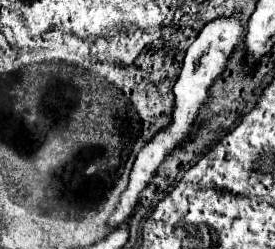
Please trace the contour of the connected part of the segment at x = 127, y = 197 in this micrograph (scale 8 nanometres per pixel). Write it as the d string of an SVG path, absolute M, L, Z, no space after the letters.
M229 16L229 18L217 18L213 22L209 22L201 32L199 36L195 38L195 42L187 48L187 54L185 54L185 60L183 60L183 70L179 74L179 80L175 84L175 110L173 110L173 120L171 124L159 132L151 142L147 142L143 146L143 150L139 152L135 164L133 164L133 170L131 170L131 180L129 180L129 186L127 190L123 192L121 196L121 202L117 206L117 210L111 214L111 220L109 220L109 230L119 226L123 220L127 220L127 216L131 216L135 204L139 202L139 194L143 192L143 188L151 182L155 170L163 164L165 156L179 144L183 144L183 140L189 136L189 132L193 132L191 128L195 128L195 122L197 122L197 114L199 114L199 108L201 104L207 100L207 90L209 86L213 84L213 80L223 72L225 64L227 64L227 58L231 56L233 52L233 46L243 40L245 36L245 30L241 28L239 24L239 18L235 16Z

